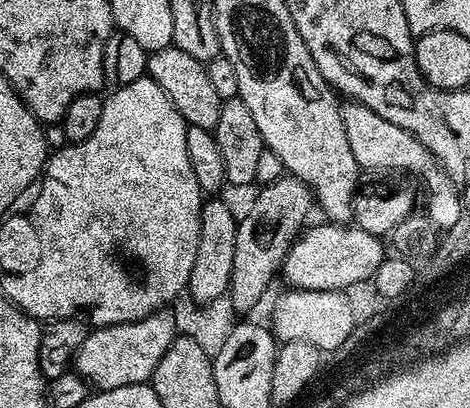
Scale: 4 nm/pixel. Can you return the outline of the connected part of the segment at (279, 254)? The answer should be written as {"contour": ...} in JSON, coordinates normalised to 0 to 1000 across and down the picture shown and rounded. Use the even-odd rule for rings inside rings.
{"contour":[[[602,429],[574,453],[549,461],[547,485],[521,525],[511,525],[500,576],[498,652],[491,654],[489,699],[483,716],[502,765],[528,772],[568,703],[583,696],[587,674],[606,647],[615,608],[651,559],[649,539],[670,512],[666,471],[634,434]]]}

